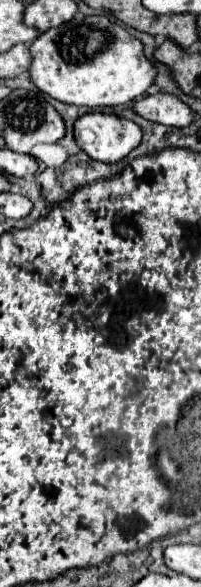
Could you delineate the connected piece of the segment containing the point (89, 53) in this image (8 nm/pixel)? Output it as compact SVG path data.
M75 16L73 22L67 22L65 26L57 26L57 30L47 30L45 34L37 36L37 40L29 48L31 52L31 66L29 76L31 82L45 92L47 96L75 106L115 106L115 104L127 104L135 98L143 96L145 88L153 84L155 80L155 66L143 56L143 46L139 40L127 34L119 22L115 22L113 16Z

